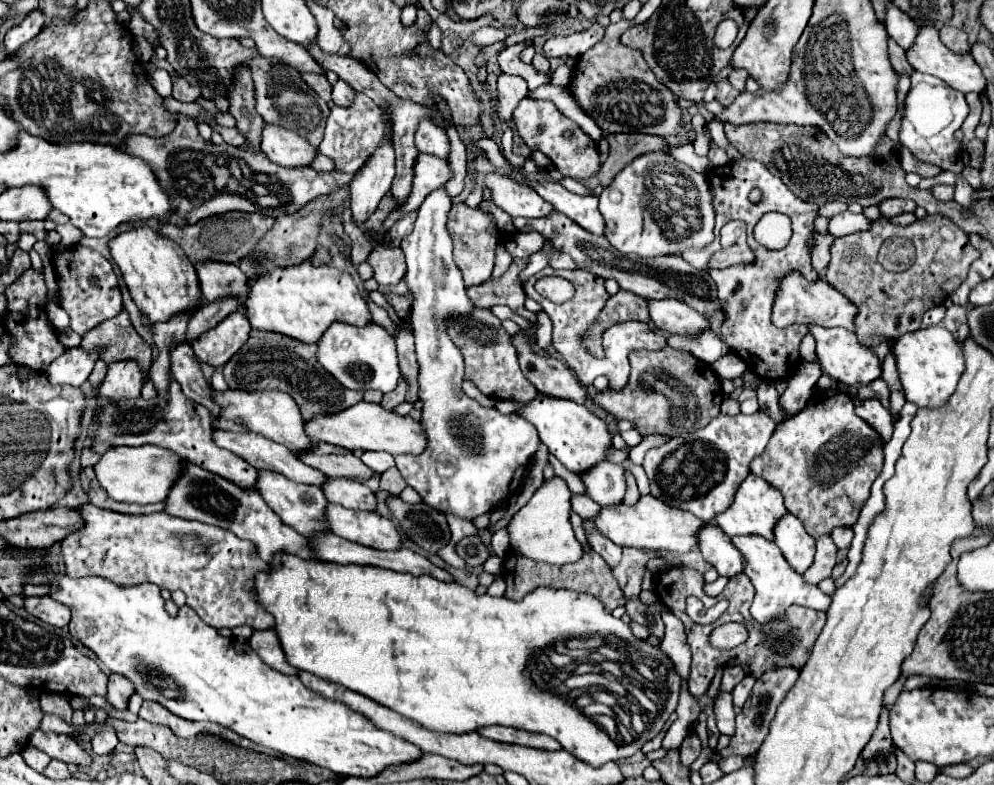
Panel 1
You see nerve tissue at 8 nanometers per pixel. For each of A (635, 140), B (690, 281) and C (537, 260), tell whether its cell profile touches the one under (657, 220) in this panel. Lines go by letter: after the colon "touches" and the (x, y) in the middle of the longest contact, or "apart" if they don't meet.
A: touches (630, 162)
B: touches (635, 253)
C: apart

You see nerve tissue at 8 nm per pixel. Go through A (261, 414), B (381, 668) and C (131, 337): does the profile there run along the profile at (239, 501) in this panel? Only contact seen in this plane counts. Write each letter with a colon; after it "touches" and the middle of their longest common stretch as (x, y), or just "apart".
A: apart
B: touches (294, 555)
C: apart

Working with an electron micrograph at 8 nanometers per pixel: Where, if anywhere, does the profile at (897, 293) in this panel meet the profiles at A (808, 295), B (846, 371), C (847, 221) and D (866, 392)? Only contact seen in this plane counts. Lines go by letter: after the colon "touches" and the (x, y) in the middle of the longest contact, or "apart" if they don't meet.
A: touches (849, 300)
B: touches (861, 342)
C: touches (855, 232)
D: apart

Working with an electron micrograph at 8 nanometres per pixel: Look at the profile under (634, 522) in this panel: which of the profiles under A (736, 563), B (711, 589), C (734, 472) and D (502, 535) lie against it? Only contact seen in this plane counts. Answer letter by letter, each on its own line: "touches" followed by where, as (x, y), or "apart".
A: touches (699, 533)
B: apart
C: touches (679, 508)
D: apart

